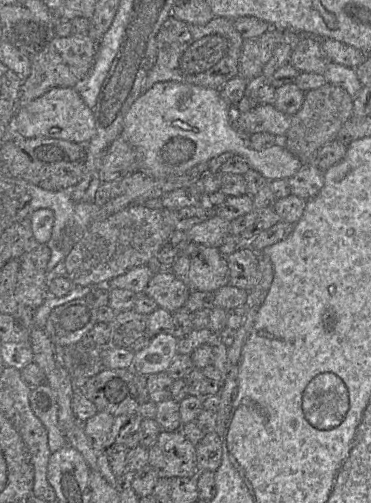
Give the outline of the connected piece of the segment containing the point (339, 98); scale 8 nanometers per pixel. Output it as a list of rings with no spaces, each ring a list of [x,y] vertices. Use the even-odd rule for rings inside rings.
[[[325,84],[306,92],[301,108],[291,117],[285,148],[303,164],[311,164],[319,149],[336,140],[342,126],[352,117],[352,111],[353,98],[340,86]]]

